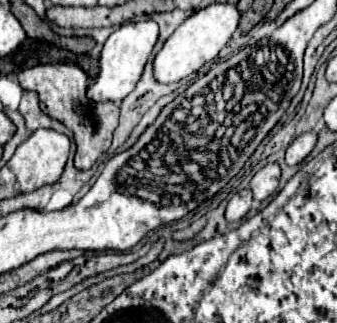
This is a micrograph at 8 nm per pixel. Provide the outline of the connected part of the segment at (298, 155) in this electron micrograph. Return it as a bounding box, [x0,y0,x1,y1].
[285,133,317,165]

